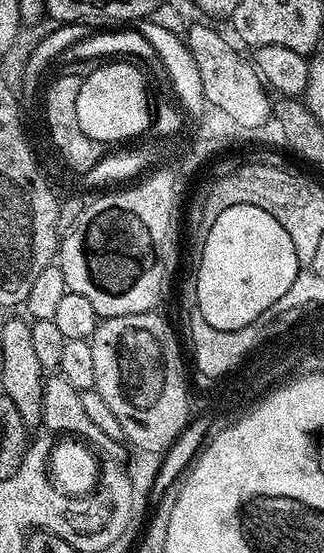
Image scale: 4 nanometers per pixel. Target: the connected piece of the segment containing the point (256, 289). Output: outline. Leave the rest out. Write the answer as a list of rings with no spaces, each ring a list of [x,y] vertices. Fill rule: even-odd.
[[[257,207],[222,211],[204,241],[197,264],[199,313],[211,329],[222,333],[251,327],[263,311],[285,295],[301,272],[297,249],[288,232]]]

